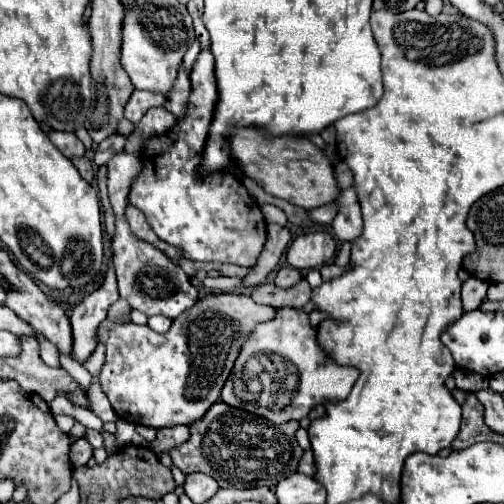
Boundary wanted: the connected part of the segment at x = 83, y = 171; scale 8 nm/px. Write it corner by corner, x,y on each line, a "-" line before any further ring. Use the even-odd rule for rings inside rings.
74,157
74,159
72,159
72,163
74,163
74,167
80,171
80,175
82,175
88,183
92,183
92,177
94,177
92,163
90,163
86,157

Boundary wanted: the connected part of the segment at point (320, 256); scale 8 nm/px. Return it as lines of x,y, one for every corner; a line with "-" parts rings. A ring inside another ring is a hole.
316,231
300,235
288,247
286,259
296,269
314,269
328,263
336,255
336,241
330,233

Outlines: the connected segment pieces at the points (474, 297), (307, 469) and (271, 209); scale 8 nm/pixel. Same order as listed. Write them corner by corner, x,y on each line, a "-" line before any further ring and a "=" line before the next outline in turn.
470,277
468,281
464,281
464,285
462,285
462,305
464,305
464,311
476,309
486,299
486,289
488,289
488,283
482,281
482,279
=
306,451
298,463
298,471
302,475
314,475
314,459
312,459
312,451
=
262,205
260,207
264,213
266,223
276,223
276,225
286,225
286,215
282,209
278,209
276,205

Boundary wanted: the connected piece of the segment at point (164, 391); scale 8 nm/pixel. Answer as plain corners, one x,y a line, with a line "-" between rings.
210,293
202,297
192,309
184,311
180,317
172,321
168,333
154,333
148,325
136,323
112,323
102,321
96,339
106,345
106,363
100,373
100,385
106,397
112,403
116,415
130,423
148,425
154,429
174,427
174,425
192,425
198,421
212,403
220,399
220,389
224,387
228,375
234,369
234,363
240,355
242,345
252,335
254,327
276,317
276,307
254,303
248,295
236,293

